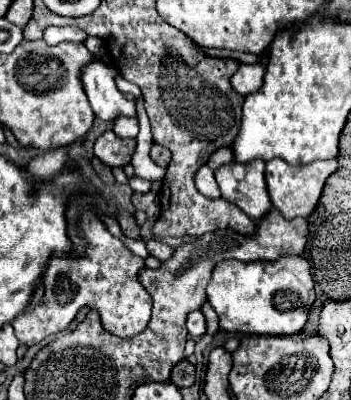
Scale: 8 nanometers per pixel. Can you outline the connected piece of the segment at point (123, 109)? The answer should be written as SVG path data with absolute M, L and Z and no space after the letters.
M91 61L81 69L81 83L97 117L115 121L121 115L135 115L135 101L127 101L115 85L115 69Z

